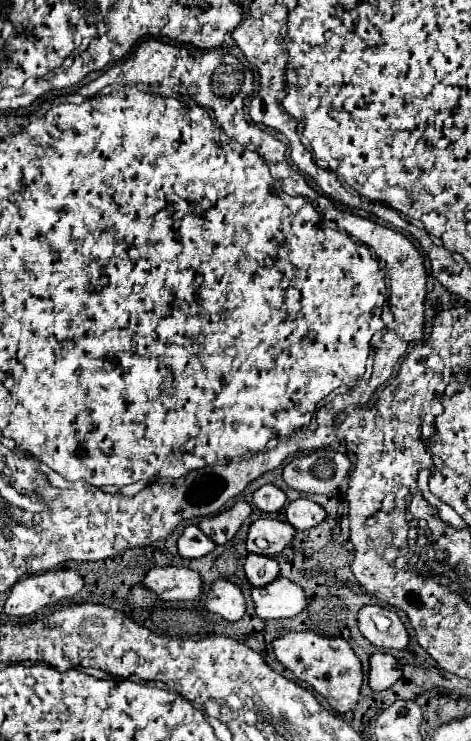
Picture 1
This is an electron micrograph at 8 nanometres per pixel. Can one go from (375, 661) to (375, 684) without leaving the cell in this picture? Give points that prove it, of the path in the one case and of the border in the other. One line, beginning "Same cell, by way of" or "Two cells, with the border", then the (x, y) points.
Same cell, by way of (380, 673)

